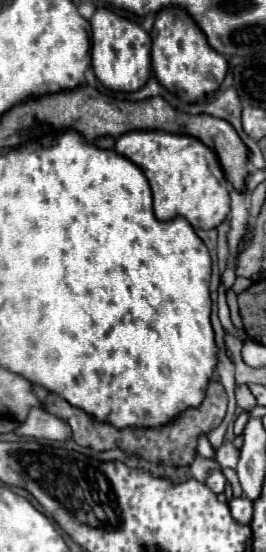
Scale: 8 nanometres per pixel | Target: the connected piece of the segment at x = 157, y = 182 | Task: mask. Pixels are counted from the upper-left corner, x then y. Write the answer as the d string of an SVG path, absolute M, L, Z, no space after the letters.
M136 130L116 140L116 152L142 168L154 196L154 214L158 220L184 216L194 228L216 228L230 212L230 194L224 170L216 154L198 138L188 134L170 134L162 130Z

